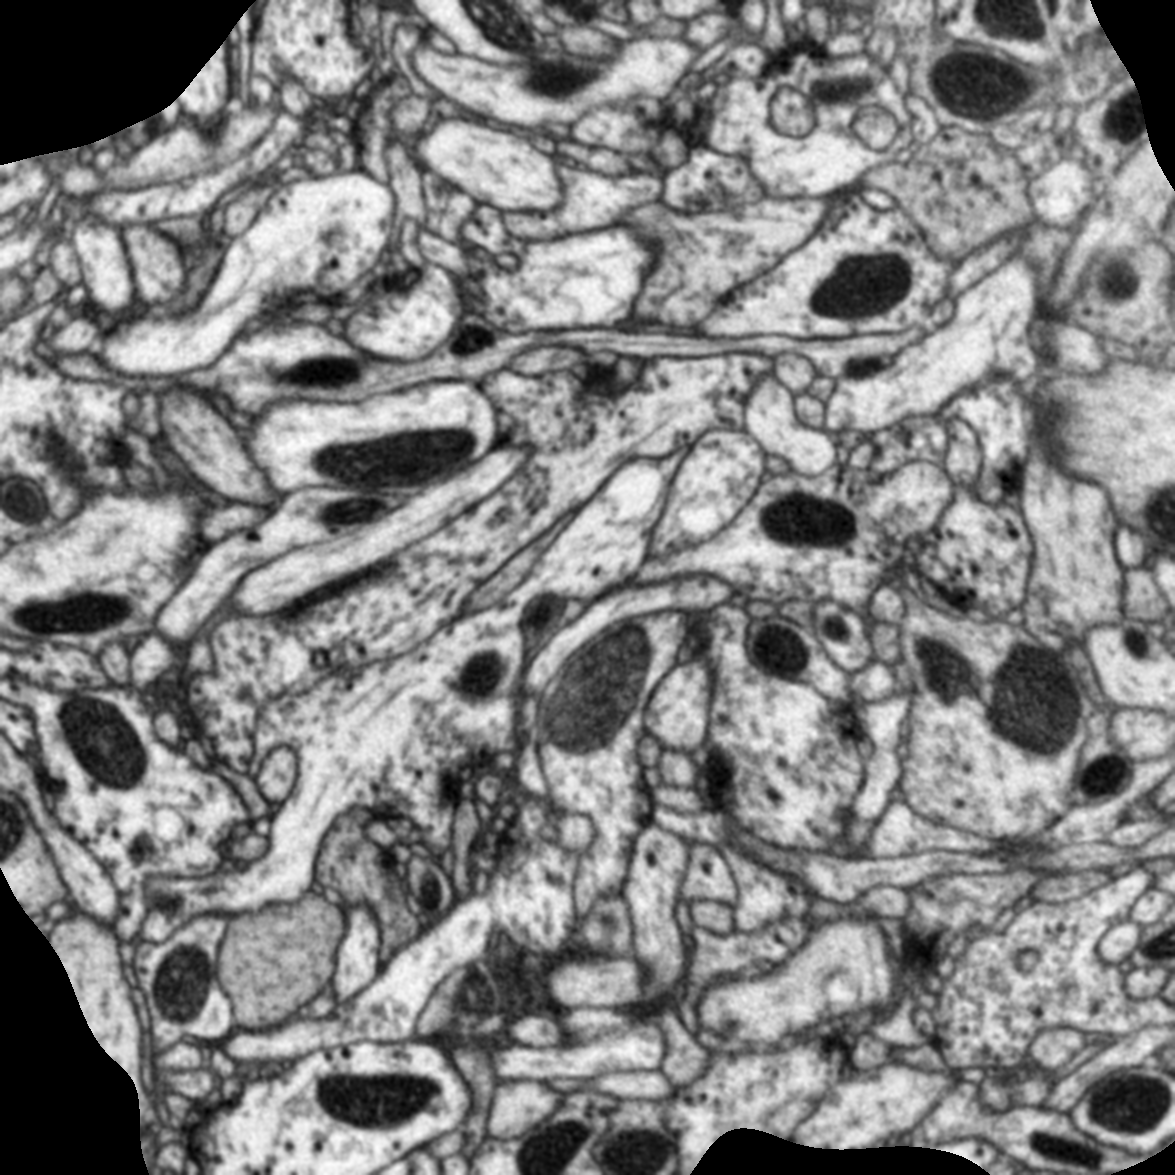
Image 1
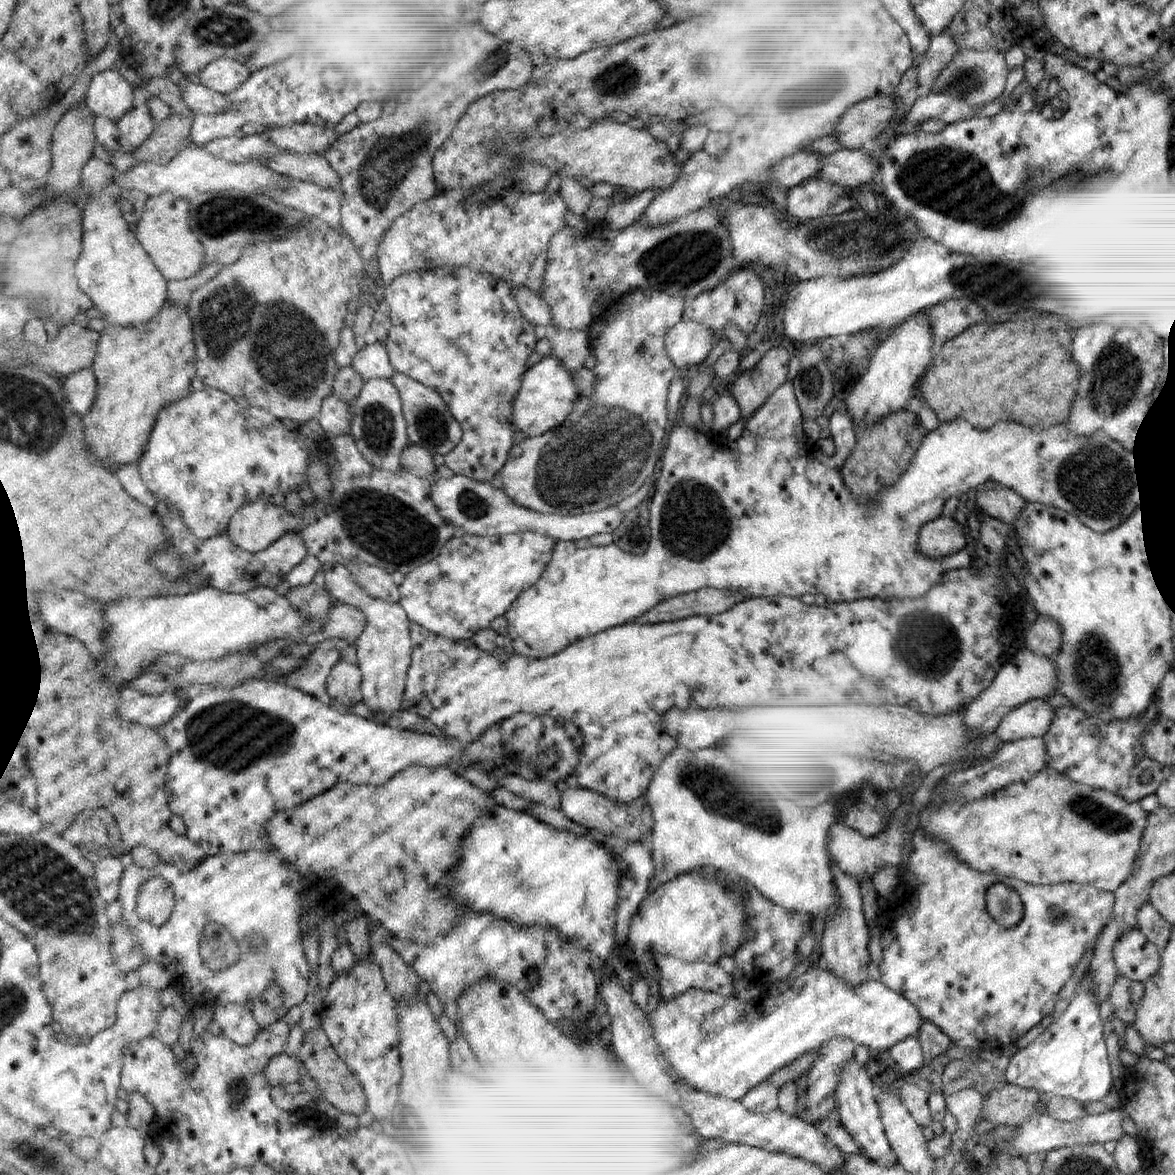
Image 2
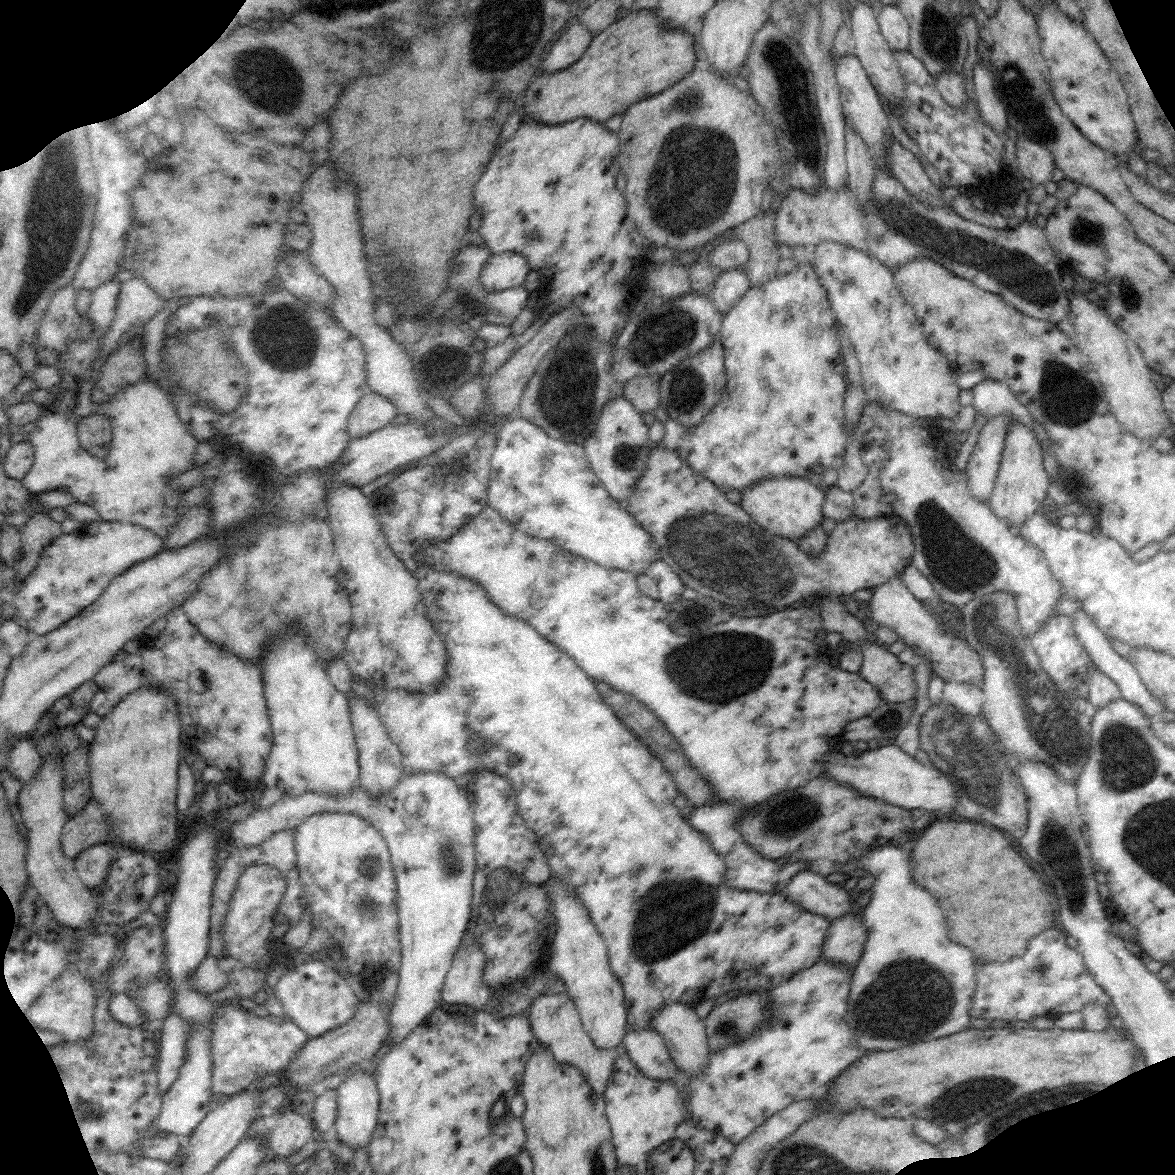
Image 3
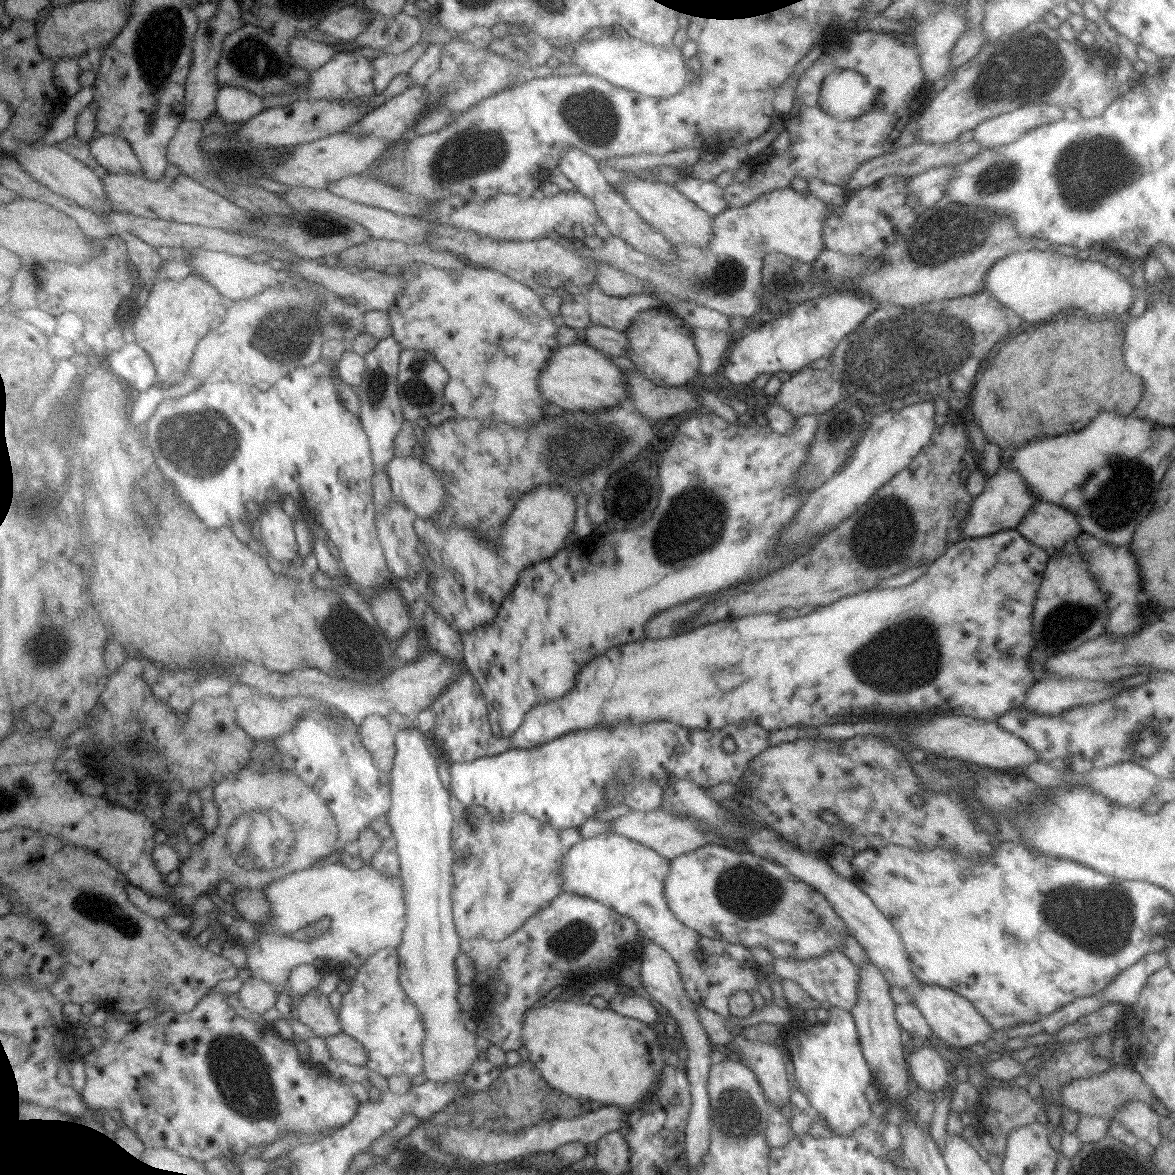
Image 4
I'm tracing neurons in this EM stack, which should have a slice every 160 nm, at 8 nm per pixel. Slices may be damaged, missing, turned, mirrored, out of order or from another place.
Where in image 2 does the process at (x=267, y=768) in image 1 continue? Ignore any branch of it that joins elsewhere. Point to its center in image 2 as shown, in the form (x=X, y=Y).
(x=944, y=535)

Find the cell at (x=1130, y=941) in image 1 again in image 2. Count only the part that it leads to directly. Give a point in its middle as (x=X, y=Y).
(x=280, y=45)

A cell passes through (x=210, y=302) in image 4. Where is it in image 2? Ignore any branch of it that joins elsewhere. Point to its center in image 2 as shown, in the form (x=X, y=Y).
(x=140, y=369)

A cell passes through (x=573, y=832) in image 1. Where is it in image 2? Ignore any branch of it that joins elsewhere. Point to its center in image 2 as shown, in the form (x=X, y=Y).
(x=688, y=343)

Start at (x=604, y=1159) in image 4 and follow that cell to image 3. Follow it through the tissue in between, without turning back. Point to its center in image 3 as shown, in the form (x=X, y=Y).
(x=90, y=828)

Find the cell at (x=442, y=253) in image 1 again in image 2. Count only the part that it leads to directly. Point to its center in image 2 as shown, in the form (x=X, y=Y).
(x=634, y=1040)

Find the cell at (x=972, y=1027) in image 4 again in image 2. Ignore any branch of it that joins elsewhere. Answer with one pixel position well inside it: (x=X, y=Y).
(x=718, y=1046)

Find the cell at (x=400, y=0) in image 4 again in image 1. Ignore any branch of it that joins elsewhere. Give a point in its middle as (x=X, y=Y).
(x=1049, y=1049)

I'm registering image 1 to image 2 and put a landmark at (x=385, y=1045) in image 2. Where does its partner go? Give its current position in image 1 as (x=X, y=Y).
(x=592, y=110)

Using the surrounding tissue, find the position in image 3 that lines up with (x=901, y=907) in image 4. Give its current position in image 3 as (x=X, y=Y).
(x=433, y=1051)

